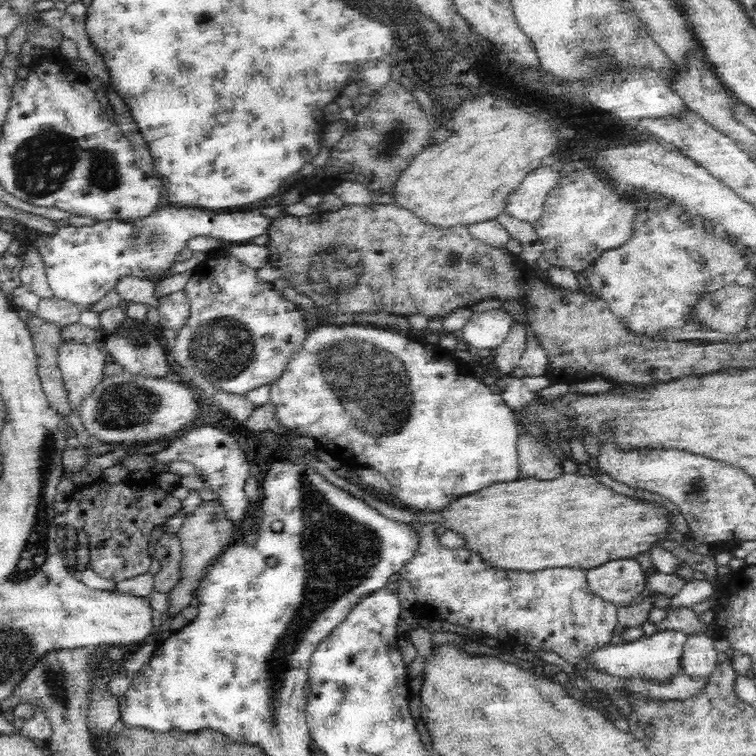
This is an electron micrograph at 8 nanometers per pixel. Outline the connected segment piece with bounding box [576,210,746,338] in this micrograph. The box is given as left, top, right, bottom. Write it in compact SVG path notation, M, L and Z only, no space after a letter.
M669 210L653 213L650 220L634 216L628 240L622 242L618 248L603 252L602 256L594 261L594 266L585 268L584 272L580 271L579 274L576 273L579 288L602 297L624 328L634 334L664 338L661 330L686 327L683 319L698 303L704 292L712 292L734 284L736 274L746 268L742 254L734 252L728 240L712 242L712 232L704 230L702 226L704 226L702 222L693 220L685 213L675 215Z

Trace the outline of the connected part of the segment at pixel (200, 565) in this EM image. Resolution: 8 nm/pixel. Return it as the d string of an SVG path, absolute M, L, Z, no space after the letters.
M219 499L215 501L204 501L184 522L180 532L180 562L179 577L176 586L168 592L168 609L165 611L169 619L180 615L184 608L190 606L192 598L196 597L197 588L202 579L206 577L206 568L223 552L222 548L230 542L232 536L232 523L226 519Z

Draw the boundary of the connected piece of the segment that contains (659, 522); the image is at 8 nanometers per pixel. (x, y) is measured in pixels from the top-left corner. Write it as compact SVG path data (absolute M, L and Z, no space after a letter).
M564 473L562 478L558 480L550 480L550 482L540 482L536 479L518 479L510 482L492 482L476 492L472 492L468 495L455 497L450 504L446 504L444 508L438 511L438 515L442 517L442 523L436 524L436 527L445 532L450 530L454 534L458 534L462 540L464 540L464 549L472 553L476 553L480 557L480 561L484 562L489 568L493 570L504 570L506 572L537 572L545 570L546 568L578 568L580 570L588 571L592 568L602 566L609 560L622 560L632 559L632 556L636 556L638 552L644 552L652 546L657 544L660 538L666 538L667 532L673 526L668 524L669 520L666 518L666 510L664 508L658 508L654 504L636 504L616 492L612 492L610 488L598 484L596 480L592 478L586 478L586 476L572 476Z

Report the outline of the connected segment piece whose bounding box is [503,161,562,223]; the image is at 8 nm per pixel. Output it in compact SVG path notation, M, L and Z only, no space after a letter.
M556 161L553 165L539 166L537 169L529 172L512 192L506 194L503 212L510 214L514 220L520 220L520 222L536 222L542 216L542 206L544 198L546 198L546 192L556 184L561 167L562 163Z

